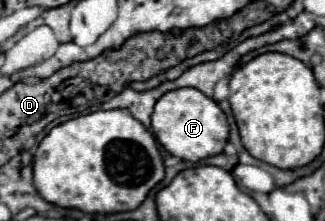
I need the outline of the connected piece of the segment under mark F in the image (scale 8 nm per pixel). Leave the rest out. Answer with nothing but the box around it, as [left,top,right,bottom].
[152,88,228,162]

